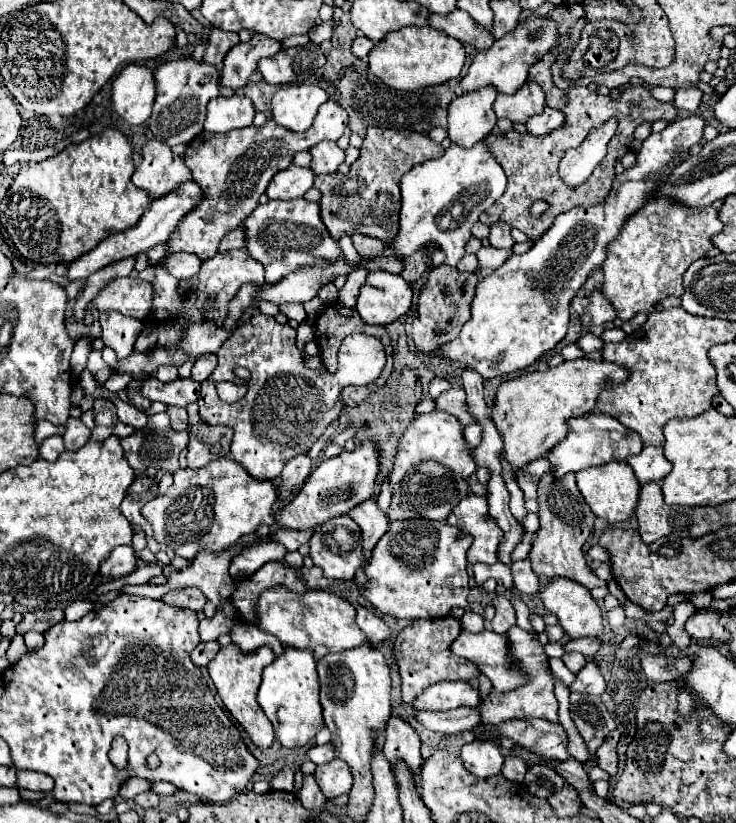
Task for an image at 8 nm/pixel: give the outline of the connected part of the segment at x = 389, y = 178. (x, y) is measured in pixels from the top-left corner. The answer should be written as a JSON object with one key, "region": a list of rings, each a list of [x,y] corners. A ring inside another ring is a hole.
{"region":[[[369,128],[367,136],[361,146],[361,156],[351,164],[349,174],[331,174],[331,176],[315,176],[315,188],[321,190],[321,218],[331,232],[335,240],[341,236],[353,236],[363,234],[371,238],[383,240],[385,246],[391,246],[395,242],[395,234],[399,230],[399,208],[401,208],[401,194],[399,194],[399,180],[405,172],[409,172],[415,164],[421,164],[425,160],[433,160],[443,156],[443,146],[433,142],[427,134],[421,132],[401,132],[399,138],[393,138],[389,128]]]}

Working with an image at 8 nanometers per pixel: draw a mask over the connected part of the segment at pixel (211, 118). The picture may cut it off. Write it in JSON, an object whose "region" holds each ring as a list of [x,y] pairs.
{"region":[[[217,96],[207,104],[205,130],[207,132],[229,132],[233,128],[251,126],[255,118],[255,106],[247,96]]]}

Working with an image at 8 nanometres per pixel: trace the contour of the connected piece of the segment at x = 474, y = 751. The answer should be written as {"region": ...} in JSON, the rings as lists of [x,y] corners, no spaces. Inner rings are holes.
{"region":[[[473,740],[465,744],[461,748],[461,758],[463,758],[467,772],[471,772],[473,776],[479,776],[481,780],[489,776],[497,776],[503,768],[503,754],[499,746],[491,740],[487,742]]]}

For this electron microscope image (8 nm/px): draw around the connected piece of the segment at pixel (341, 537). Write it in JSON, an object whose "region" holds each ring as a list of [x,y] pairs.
{"region":[[[339,516],[339,518],[331,518],[329,522],[325,522],[319,532],[313,534],[311,544],[309,544],[309,556],[313,560],[313,564],[317,564],[319,568],[323,568],[323,574],[327,578],[339,578],[339,580],[353,580],[357,568],[363,562],[363,536],[359,532],[359,524],[355,524],[355,520],[351,516]]]}

